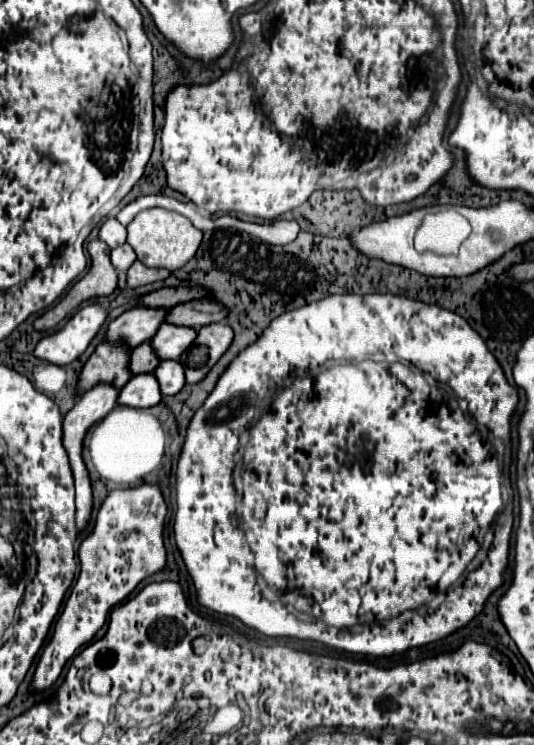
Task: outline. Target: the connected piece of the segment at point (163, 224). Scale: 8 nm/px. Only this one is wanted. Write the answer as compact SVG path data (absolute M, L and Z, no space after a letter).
M148 208L128 224L128 244L134 248L138 260L152 268L182 268L188 262L188 258L196 254L200 242L202 232L194 228L188 218L164 208Z

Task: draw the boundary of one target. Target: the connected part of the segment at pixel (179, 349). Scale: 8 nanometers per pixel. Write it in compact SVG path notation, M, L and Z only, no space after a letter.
M162 324L158 334L152 338L152 346L156 348L158 358L178 360L182 356L182 352L190 348L190 344L196 340L196 336L198 336L198 332L194 328Z

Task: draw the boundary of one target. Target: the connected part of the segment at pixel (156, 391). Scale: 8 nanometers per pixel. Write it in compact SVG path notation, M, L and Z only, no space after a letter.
M154 374L132 376L130 382L120 390L118 404L132 408L152 408L162 400L162 392Z

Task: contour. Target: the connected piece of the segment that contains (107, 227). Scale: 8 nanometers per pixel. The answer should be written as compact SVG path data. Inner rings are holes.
M108 218L100 226L100 240L104 240L110 248L126 242L126 226L122 226L116 218Z

